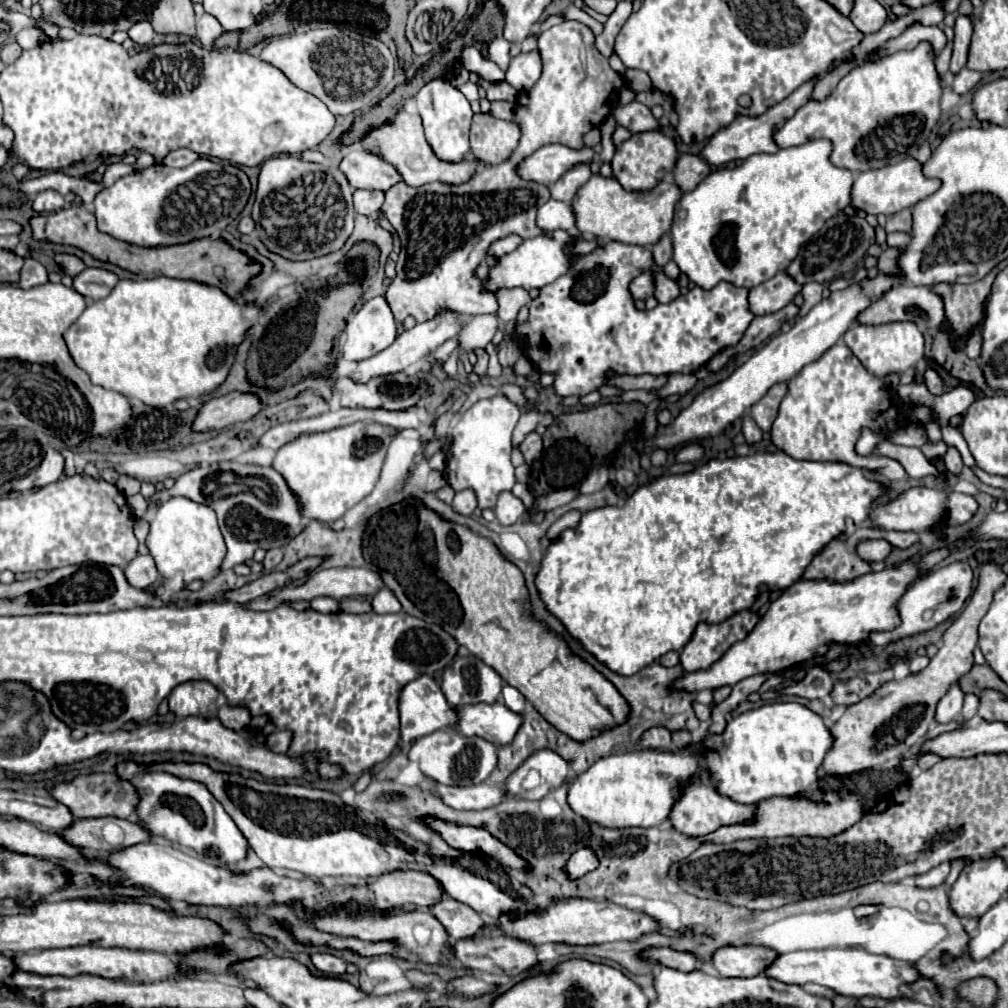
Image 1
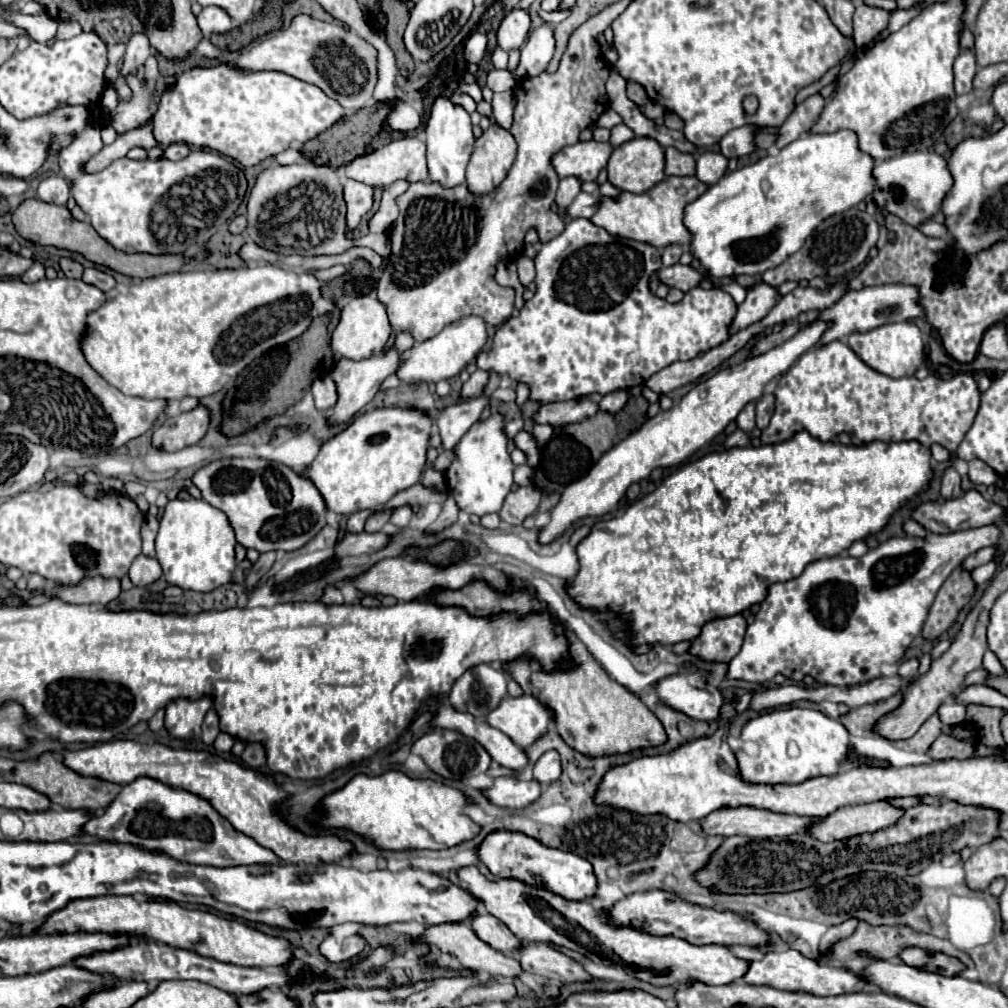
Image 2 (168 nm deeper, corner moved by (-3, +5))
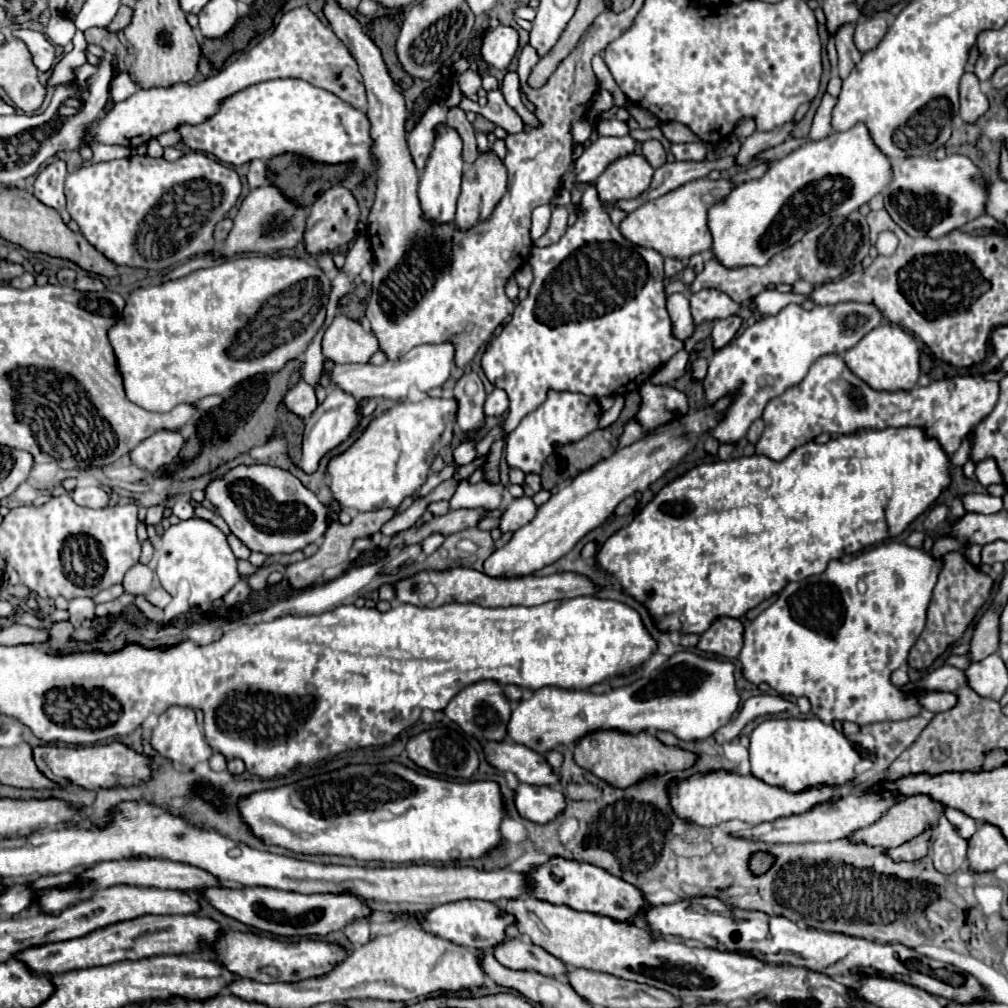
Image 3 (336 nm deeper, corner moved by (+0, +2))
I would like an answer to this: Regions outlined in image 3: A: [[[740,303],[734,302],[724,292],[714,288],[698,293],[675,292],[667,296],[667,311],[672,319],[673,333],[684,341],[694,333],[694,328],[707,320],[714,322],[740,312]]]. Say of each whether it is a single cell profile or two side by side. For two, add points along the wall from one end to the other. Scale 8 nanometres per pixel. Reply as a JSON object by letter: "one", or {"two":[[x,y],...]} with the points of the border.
{"A":{"two":[[689,294],[688,306],[691,320],[695,326]]}}

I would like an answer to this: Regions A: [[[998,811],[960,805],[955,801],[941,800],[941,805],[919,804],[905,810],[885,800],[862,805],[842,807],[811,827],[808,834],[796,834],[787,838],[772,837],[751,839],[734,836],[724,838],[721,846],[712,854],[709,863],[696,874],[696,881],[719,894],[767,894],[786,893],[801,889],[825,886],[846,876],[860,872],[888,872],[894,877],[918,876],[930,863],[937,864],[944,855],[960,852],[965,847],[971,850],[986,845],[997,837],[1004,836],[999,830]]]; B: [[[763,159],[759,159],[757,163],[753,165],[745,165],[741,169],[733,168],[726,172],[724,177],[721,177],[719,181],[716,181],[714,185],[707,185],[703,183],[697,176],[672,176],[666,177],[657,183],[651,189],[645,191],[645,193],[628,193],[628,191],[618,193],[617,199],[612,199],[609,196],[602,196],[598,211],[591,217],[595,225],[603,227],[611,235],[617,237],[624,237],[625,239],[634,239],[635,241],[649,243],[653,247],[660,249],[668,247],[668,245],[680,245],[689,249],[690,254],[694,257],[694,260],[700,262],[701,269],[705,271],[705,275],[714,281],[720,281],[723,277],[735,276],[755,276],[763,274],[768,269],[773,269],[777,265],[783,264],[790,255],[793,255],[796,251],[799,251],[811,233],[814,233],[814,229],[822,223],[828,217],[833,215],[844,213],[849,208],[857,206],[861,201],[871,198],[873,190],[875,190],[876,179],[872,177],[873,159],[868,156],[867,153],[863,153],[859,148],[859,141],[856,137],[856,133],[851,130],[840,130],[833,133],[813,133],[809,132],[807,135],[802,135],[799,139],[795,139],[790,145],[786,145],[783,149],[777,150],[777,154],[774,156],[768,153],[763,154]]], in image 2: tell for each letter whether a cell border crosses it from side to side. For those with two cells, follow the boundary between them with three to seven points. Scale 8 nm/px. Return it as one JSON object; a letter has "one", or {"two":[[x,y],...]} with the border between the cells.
{"A":{"two":[[905,810],[898,820],[887,828],[850,836],[839,841],[824,842],[808,834]]},"B":{"two":[[709,185],[683,211],[684,226],[691,234],[688,247]]}}

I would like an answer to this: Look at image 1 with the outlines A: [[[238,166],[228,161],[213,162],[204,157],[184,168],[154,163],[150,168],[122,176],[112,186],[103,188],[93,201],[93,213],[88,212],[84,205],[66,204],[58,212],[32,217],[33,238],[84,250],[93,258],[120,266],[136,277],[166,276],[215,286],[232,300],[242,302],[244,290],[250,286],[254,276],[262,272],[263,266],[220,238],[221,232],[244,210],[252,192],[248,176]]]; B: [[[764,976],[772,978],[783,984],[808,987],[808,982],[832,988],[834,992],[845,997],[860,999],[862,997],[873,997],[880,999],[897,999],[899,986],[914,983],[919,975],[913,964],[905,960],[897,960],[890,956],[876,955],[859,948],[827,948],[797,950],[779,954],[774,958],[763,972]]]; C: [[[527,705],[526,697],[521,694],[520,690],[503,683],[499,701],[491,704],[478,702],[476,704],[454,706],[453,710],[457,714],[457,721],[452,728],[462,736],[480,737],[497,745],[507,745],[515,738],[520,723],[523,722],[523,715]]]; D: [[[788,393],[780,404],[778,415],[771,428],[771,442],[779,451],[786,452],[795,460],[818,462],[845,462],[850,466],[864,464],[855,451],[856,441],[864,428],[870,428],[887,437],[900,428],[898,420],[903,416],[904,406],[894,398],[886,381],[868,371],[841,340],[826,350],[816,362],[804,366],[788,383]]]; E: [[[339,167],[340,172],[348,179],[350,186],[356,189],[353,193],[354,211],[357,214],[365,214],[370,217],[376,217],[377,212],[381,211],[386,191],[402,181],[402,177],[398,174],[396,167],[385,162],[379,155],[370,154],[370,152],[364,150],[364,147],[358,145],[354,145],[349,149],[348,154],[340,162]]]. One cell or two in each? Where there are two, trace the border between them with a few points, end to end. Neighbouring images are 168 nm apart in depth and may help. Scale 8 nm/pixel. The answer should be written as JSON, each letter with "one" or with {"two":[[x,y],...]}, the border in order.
{"A":{"two":[[93,212],[96,224],[102,231],[135,245],[182,244],[199,237],[219,237]]},"B":"one","C":{"two":[[500,700],[512,711],[522,716]]},"D":"one","E":{"two":[[356,189],[380,189],[384,193]]}}

